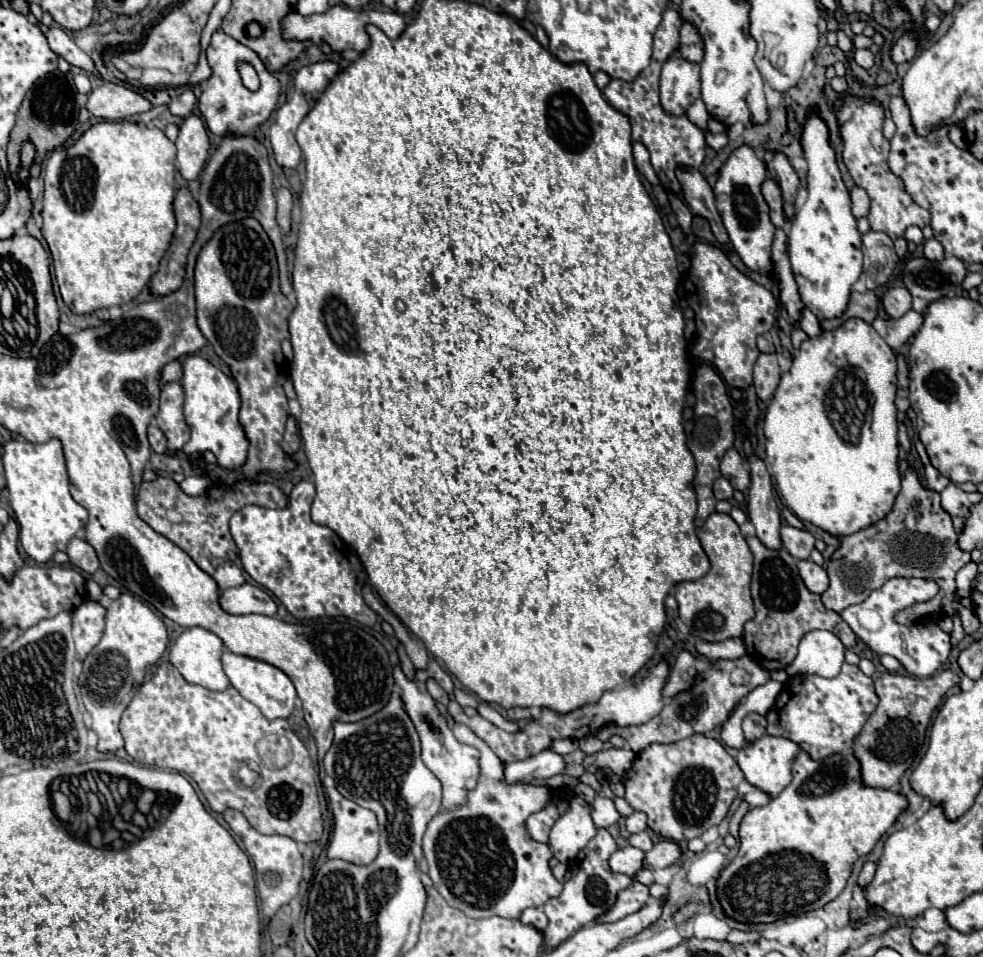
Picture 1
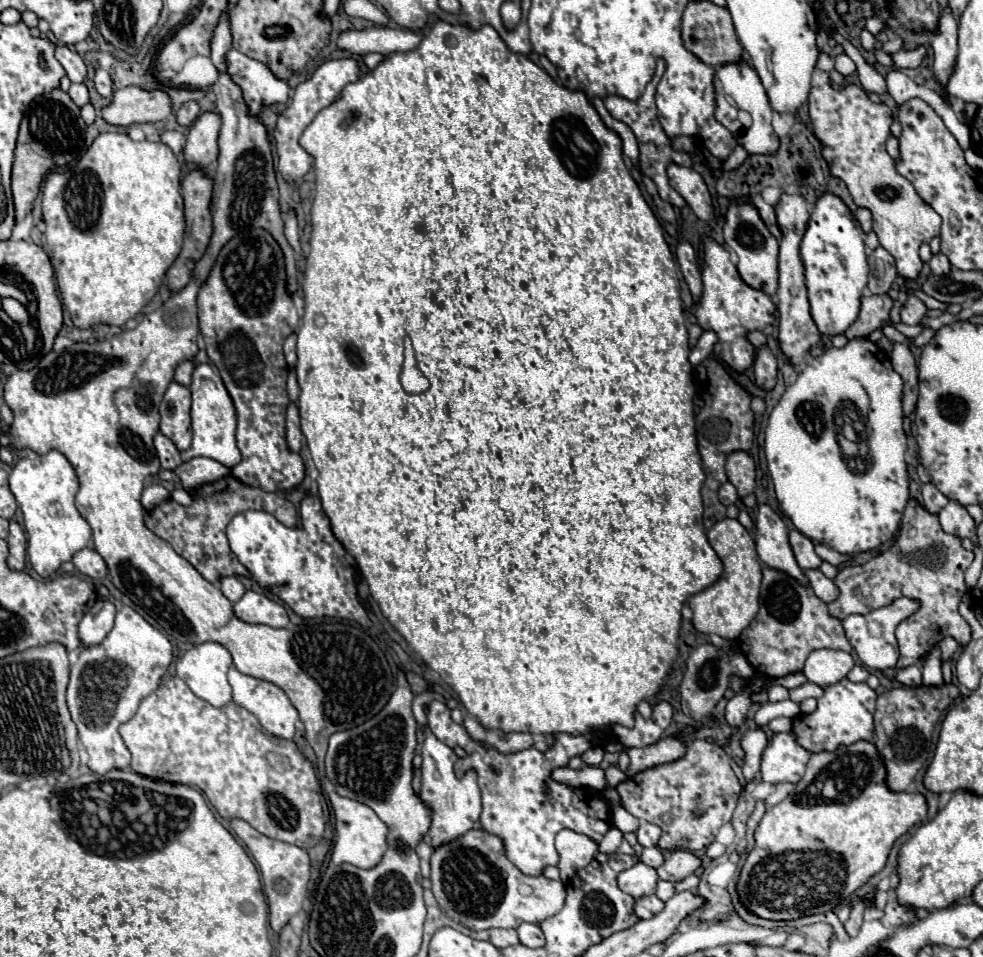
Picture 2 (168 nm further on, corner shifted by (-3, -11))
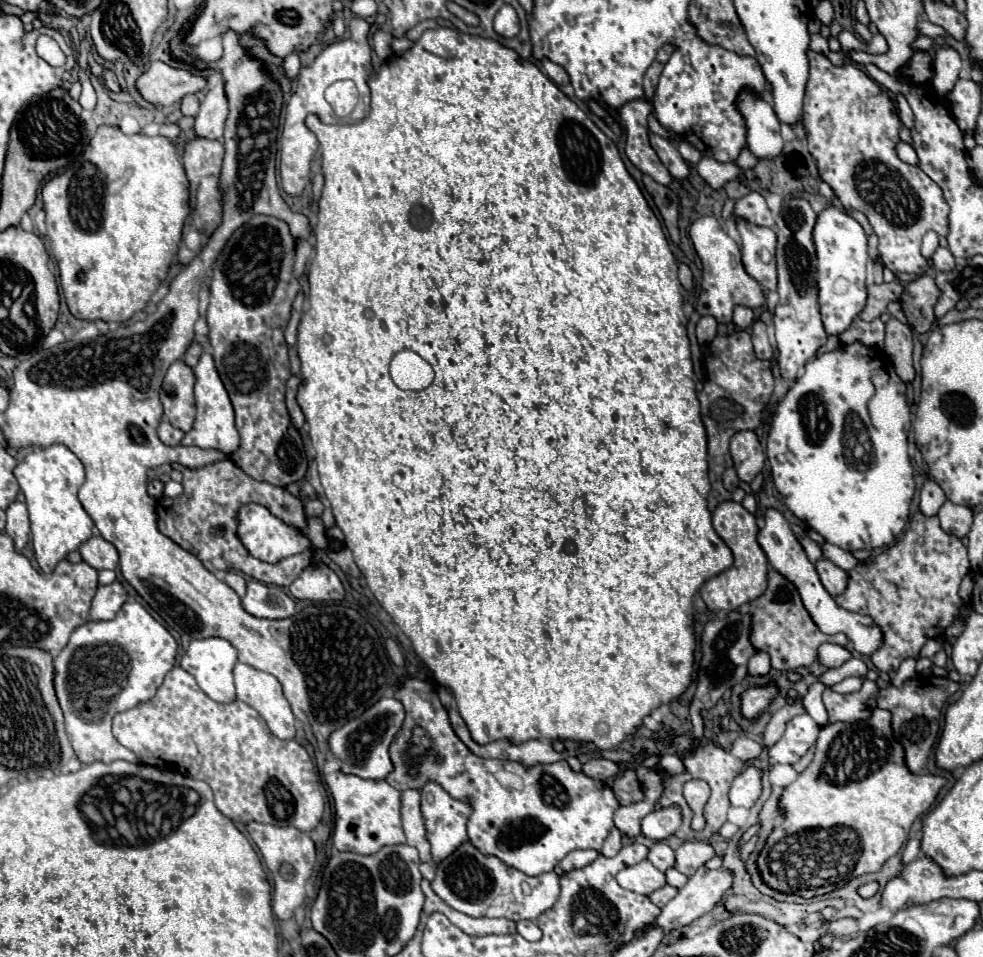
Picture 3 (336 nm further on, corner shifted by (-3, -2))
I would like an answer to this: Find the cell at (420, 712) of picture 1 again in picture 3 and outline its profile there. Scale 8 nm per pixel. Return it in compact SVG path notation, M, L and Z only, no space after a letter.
M428 781L420 793L426 835L432 845L432 857L438 863L468 839L466 821L472 813L472 805L450 797L448 791L434 781Z

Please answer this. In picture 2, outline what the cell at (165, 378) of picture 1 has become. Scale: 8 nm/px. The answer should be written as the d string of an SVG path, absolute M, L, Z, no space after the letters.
M186 360L186 362L182 362L182 364L176 368L174 380L176 380L178 384L188 386L188 384L190 384L190 378L192 378L192 372L194 372L194 362L192 362L192 360Z

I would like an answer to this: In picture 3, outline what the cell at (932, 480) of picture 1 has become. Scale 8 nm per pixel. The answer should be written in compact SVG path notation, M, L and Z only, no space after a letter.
M926 479L924 485L922 485L922 491L920 491L920 511L926 517L936 515L944 501L946 501L946 495L940 489L940 485L936 481L932 481L932 479Z

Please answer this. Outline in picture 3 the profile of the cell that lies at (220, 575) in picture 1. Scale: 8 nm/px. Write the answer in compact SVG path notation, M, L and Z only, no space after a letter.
M226 573L224 581L238 593L238 597L242 597L246 593L246 581L244 581L242 575L238 575L238 573Z

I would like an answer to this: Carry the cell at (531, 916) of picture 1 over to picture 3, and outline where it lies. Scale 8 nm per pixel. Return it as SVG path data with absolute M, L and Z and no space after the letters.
M518 921L518 933L526 941L540 941L542 939L542 931L534 921Z

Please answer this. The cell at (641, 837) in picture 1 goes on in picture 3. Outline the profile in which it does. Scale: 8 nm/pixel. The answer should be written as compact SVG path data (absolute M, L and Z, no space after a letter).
M656 841L650 845L650 851L648 851L648 861L660 869L660 871L666 871L674 865L674 851L664 843L664 841Z

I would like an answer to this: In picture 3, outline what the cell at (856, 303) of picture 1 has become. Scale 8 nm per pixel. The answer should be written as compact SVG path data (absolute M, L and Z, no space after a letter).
M882 283L882 285L870 285L868 287L868 303L860 313L860 319L864 321L872 321L876 317L880 317L882 313L886 313L886 305L890 301L900 299L904 287L900 283Z

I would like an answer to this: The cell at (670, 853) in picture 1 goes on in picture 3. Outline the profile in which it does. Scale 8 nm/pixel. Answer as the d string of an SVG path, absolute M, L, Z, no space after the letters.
M684 841L676 849L674 869L678 869L684 875L692 875L712 857L714 857L714 849L708 841Z

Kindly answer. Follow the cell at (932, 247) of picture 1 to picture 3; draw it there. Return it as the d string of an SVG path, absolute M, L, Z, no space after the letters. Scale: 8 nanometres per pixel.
M938 247L936 253L932 255L932 261L938 271L952 271L952 267L954 267L954 257L946 247Z

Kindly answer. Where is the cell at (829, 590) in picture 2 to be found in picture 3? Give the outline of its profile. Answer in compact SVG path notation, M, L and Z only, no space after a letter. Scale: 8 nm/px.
M820 559L816 561L816 571L820 575L820 581L824 585L824 589L836 597L840 595L844 589L846 589L846 583L848 583L848 575L844 569L836 567L834 563L830 563L828 559Z

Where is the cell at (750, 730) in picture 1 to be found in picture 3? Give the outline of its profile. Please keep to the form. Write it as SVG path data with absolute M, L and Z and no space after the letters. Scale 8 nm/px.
M748 765L732 783L730 789L730 803L734 807L746 807L750 809L756 799L760 797L762 785L760 785L760 771L754 765Z

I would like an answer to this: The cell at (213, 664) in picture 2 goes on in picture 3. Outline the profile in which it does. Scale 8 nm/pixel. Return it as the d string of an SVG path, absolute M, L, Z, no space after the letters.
M220 637L196 639L182 655L182 669L188 671L198 687L218 703L230 703L236 699L232 667L236 663L236 649Z

